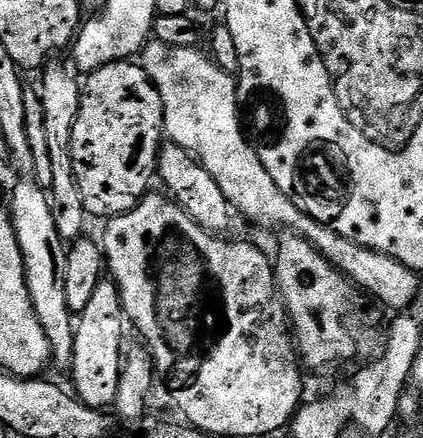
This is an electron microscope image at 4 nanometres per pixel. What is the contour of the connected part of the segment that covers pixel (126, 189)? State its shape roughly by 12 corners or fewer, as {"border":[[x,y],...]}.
{"border":[[137,62],[88,73],[71,134],[90,217],[157,176],[165,107]]}

